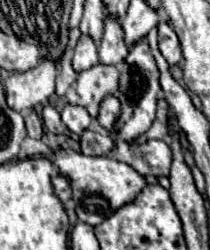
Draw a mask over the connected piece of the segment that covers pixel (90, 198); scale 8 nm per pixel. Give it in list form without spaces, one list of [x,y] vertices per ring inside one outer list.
[[[56,150],[54,156],[50,158],[62,174],[68,174],[76,202],[76,214],[82,222],[90,226],[98,226],[104,218],[112,216],[120,206],[132,202],[136,194],[140,194],[142,188],[146,186],[144,176],[140,176],[132,166],[118,162],[114,158],[84,156],[82,152],[74,152],[74,150]]]

